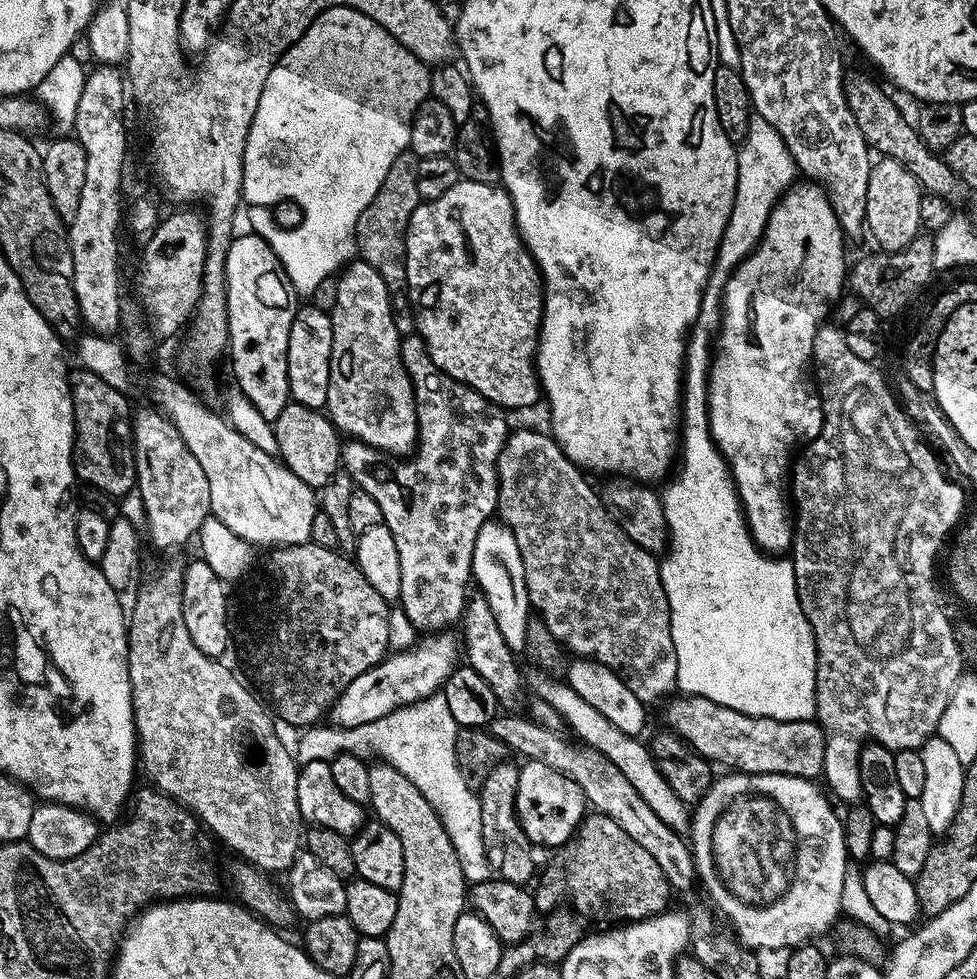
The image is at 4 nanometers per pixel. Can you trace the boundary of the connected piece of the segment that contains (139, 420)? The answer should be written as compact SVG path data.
M155 406L135 409L132 422L132 451L136 453L136 488L148 519L148 536L156 548L180 548L199 533L202 522L213 511L210 482L190 454L182 434Z

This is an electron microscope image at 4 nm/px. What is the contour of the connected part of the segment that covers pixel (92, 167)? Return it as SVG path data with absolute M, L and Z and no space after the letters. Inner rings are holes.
M101 64L93 67L92 70L92 73L87 73L84 76L82 98L78 98L78 114L76 115L74 138L80 143L82 150L86 150L86 183L82 186L82 199L78 202L78 214L74 214L74 218L68 224L68 241L70 242L70 258L74 258L74 278L72 279L74 282L74 298L78 298L78 310L80 311L80 319L83 327L89 333L111 337L113 334L121 331L120 305L122 303L122 297L120 297L120 258L117 255L116 234L120 230L120 186L124 180L124 158L128 154L128 128L124 125L124 88L126 92L126 80L122 75L121 69L111 64Z

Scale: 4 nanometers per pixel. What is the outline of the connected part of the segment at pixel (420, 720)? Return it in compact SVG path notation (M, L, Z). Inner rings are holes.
M442 692L427 696L416 704L407 704L391 714L345 730L335 731L335 736L323 736L318 732L313 740L311 731L303 731L301 740L294 748L297 765L310 761L331 761L341 752L365 757L370 753L386 764L394 766L400 774L406 775L431 808L439 814L455 852L459 856L464 879L473 884L491 879L493 870L485 854L482 842L482 810L479 795L468 789L469 779L457 762L457 734L459 724L447 705Z

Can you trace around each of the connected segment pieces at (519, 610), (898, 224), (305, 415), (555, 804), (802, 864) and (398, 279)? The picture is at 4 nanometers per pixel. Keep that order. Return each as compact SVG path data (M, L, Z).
M496 520L486 522L478 532L473 560L472 578L480 586L481 595L487 598L487 604L497 619L498 630L512 652L521 653L525 646L526 626L532 611L525 582L525 567L522 566L521 551L514 539L513 532Z
M880 158L873 163L869 180L868 212L866 228L877 240L879 247L886 252L901 252L906 245L911 244L917 236L921 235L922 225L922 198L924 192L920 184L896 160Z
M289 402L282 414L278 414L272 429L274 438L278 438L279 459L285 468L306 482L308 488L318 490L326 486L326 482L330 482L330 478L341 471L342 436L321 409Z
M528 760L520 768L515 805L516 817L520 819L526 838L533 845L545 844L551 850L559 849L566 840L556 828L575 829L586 812L584 794L577 784L537 760Z
M733 771L731 774L724 774L721 778L713 779L712 785L708 787L708 793L702 797L695 805L691 813L690 827L690 851L694 861L695 871L698 873L698 880L704 883L704 888L708 891L708 896L712 899L712 904L720 908L724 916L732 923L731 931L735 939L742 942L743 947L749 950L761 950L760 948L784 948L791 950L799 948L801 944L815 941L815 936L824 936L832 928L832 923L836 919L841 919L842 911L842 888L843 880L850 865L848 847L844 837L844 821L832 809L833 801L823 792L820 793L819 783L804 780L801 776L787 776L786 774L754 774L748 775L746 772Z
M410 150L398 154L390 171L386 173L386 182L374 194L374 202L366 206L364 213L358 218L356 227L356 251L359 259L366 261L378 274L382 274L382 282L386 282L392 298L394 326L400 331L401 337L411 336L416 332L416 313L412 311L406 278L406 230L410 222L410 214L422 201L418 194L418 162L420 157Z

